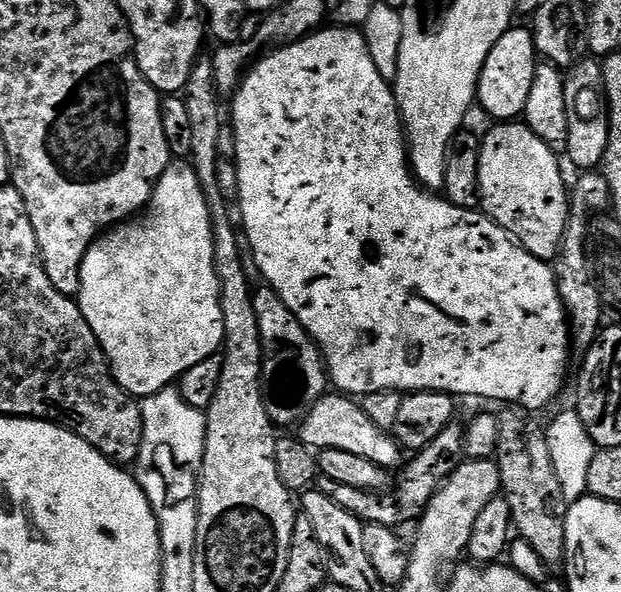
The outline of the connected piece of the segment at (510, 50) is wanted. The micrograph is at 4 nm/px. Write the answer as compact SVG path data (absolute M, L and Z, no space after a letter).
M510 26L503 34L503 38L495 42L481 71L479 104L482 104L491 115L497 116L493 118L501 122L512 121L524 113L539 67L539 49L534 33L528 27L517 27Z

